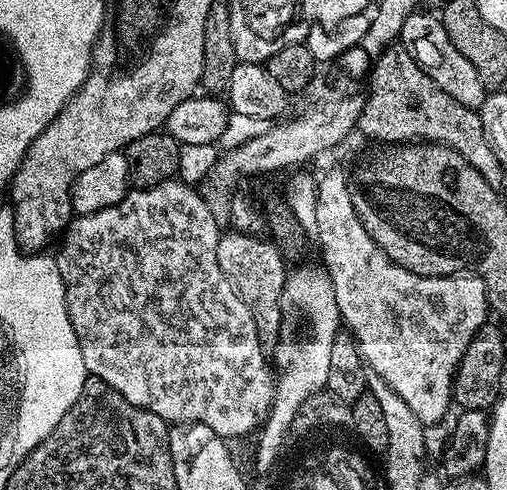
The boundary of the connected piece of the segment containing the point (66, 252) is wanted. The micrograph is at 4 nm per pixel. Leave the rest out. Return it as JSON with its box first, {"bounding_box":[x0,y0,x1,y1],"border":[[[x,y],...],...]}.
{"bounding_box":[55,180,275,440],"border":[[[170,180],[146,190],[130,189],[119,204],[103,208],[103,212],[74,217],[65,227],[65,233],[60,239],[61,251],[56,251],[55,257],[65,285],[67,312],[75,328],[75,336],[79,340],[79,352],[83,352],[86,371],[92,377],[101,378],[111,388],[115,388],[115,392],[122,394],[131,404],[155,412],[155,416],[159,416],[164,422],[170,424],[202,422],[220,438],[234,440],[233,438],[241,438],[244,434],[251,433],[253,429],[256,431],[269,417],[269,411],[273,409],[275,374],[271,369],[266,347],[259,340],[255,319],[251,317],[247,304],[243,304],[239,292],[235,292],[223,268],[219,268],[217,249],[223,233],[222,227],[217,227],[217,218],[213,215],[212,208],[193,190],[196,189],[192,185],[180,180]]]}

